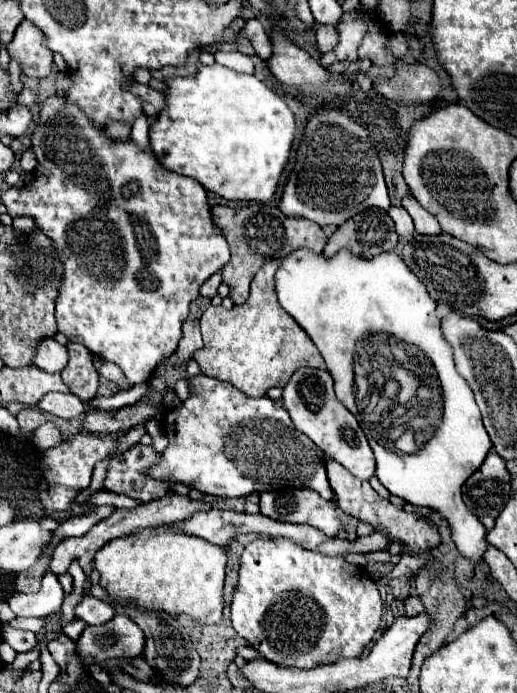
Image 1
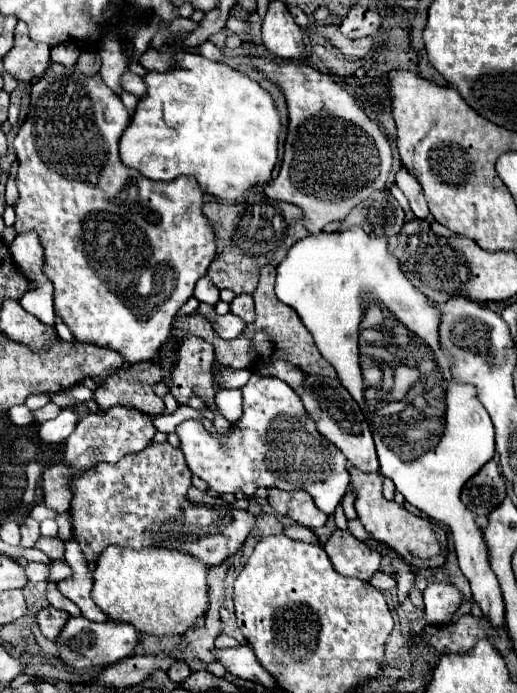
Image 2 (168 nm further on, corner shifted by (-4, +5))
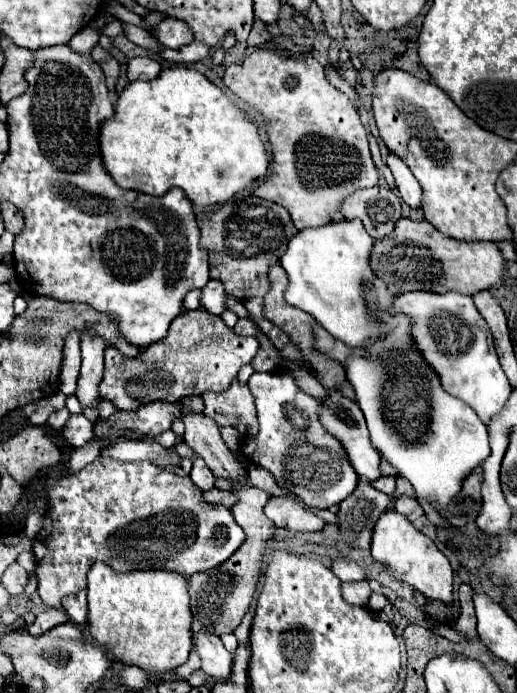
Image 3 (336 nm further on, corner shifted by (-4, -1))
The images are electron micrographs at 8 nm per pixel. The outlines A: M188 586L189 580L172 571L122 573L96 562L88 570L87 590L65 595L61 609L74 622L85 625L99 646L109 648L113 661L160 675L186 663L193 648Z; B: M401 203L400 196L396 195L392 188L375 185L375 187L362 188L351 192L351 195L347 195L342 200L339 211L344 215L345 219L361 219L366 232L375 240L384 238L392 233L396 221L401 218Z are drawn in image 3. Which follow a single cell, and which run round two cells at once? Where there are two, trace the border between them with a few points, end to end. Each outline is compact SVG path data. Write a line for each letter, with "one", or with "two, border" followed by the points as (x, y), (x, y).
A: two, border (87, 590), (87, 619), (85, 624)
B: one

